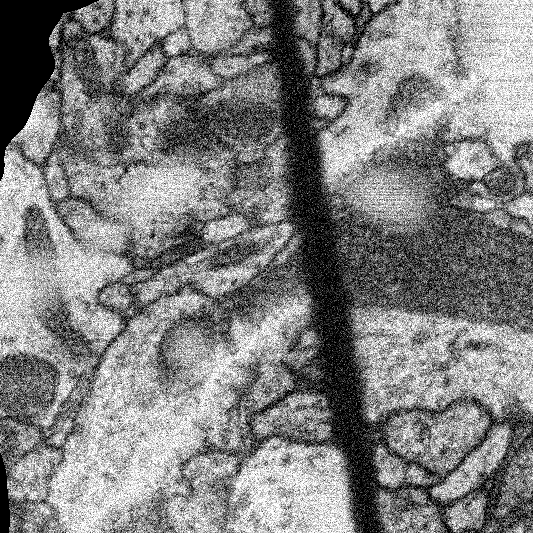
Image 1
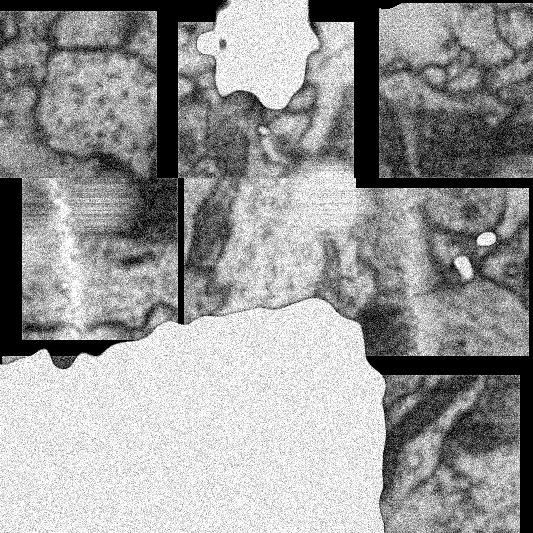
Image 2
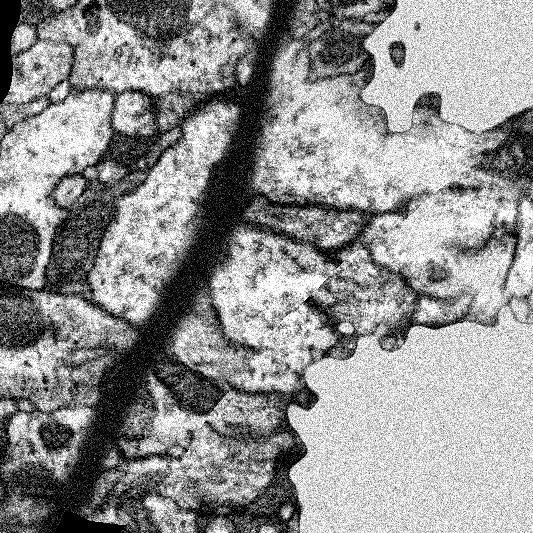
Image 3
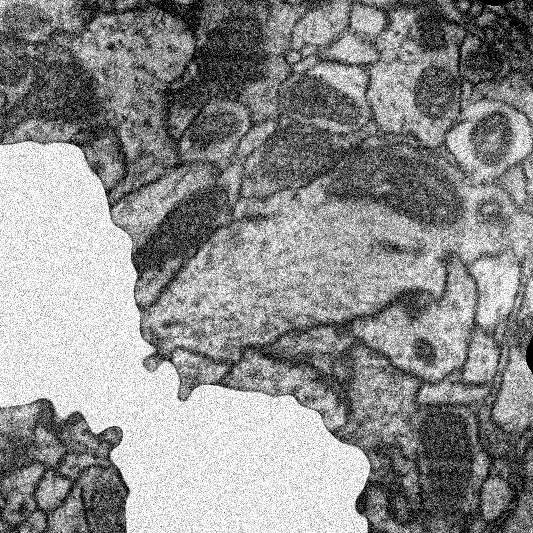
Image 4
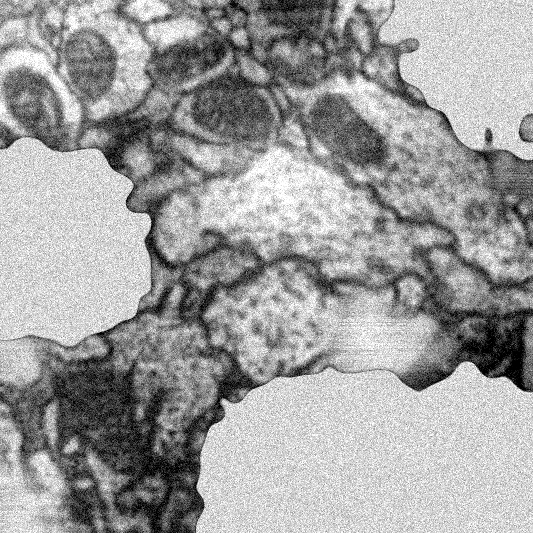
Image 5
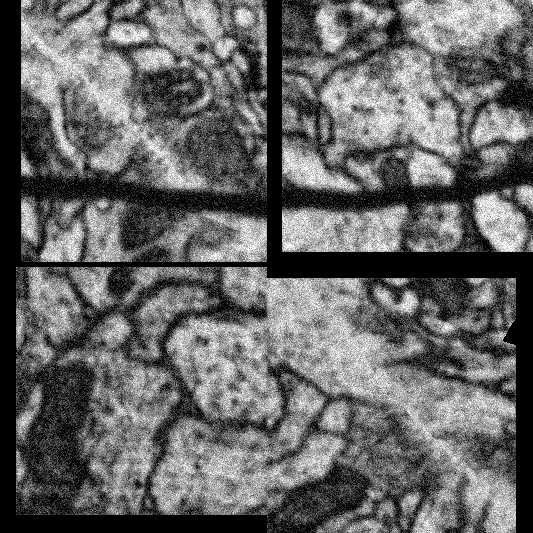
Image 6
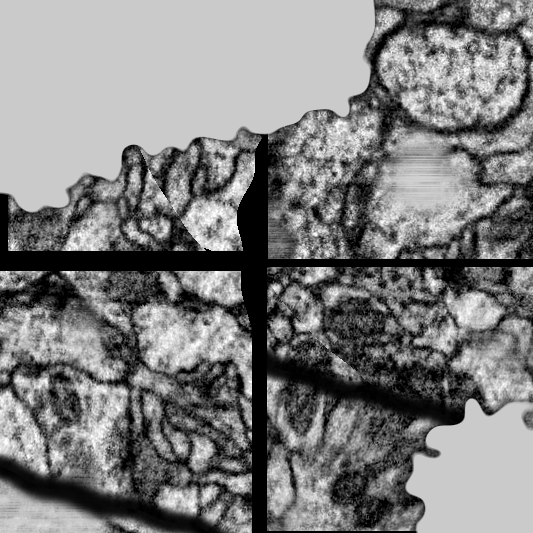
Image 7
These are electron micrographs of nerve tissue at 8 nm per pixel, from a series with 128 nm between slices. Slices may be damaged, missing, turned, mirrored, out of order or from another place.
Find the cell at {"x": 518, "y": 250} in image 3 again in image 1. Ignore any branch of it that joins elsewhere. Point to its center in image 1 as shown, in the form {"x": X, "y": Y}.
{"x": 479, "y": 466}

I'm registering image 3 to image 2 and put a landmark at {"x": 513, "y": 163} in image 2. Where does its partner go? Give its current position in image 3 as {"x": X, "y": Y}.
{"x": 205, "y": 13}

